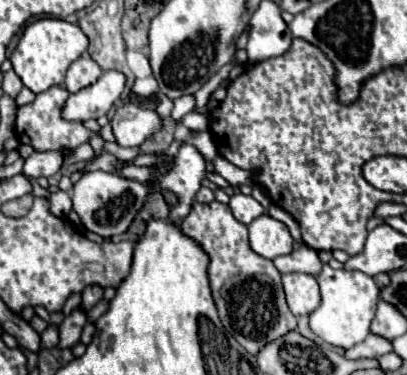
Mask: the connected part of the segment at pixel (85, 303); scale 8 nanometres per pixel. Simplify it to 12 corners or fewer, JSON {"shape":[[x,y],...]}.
{"shape":[[89,286],[81,292],[79,308],[87,312],[101,298],[101,286]]}

